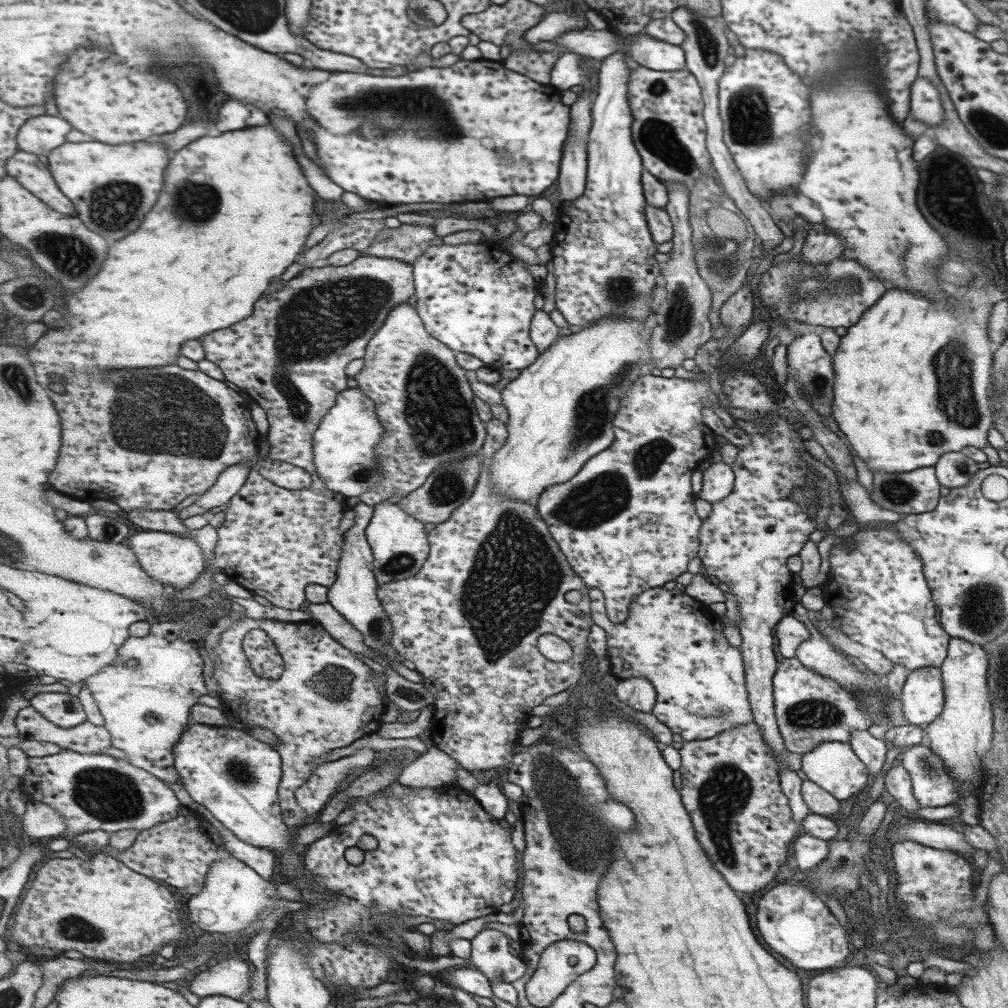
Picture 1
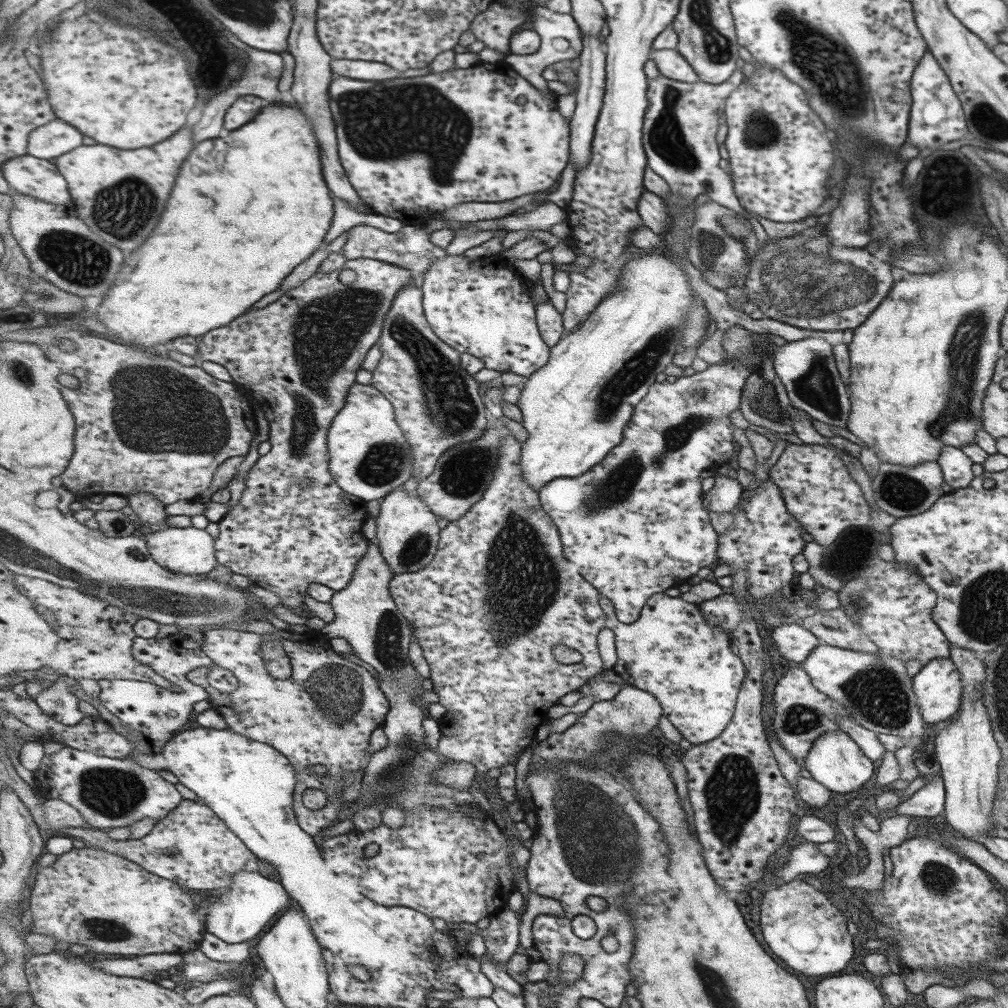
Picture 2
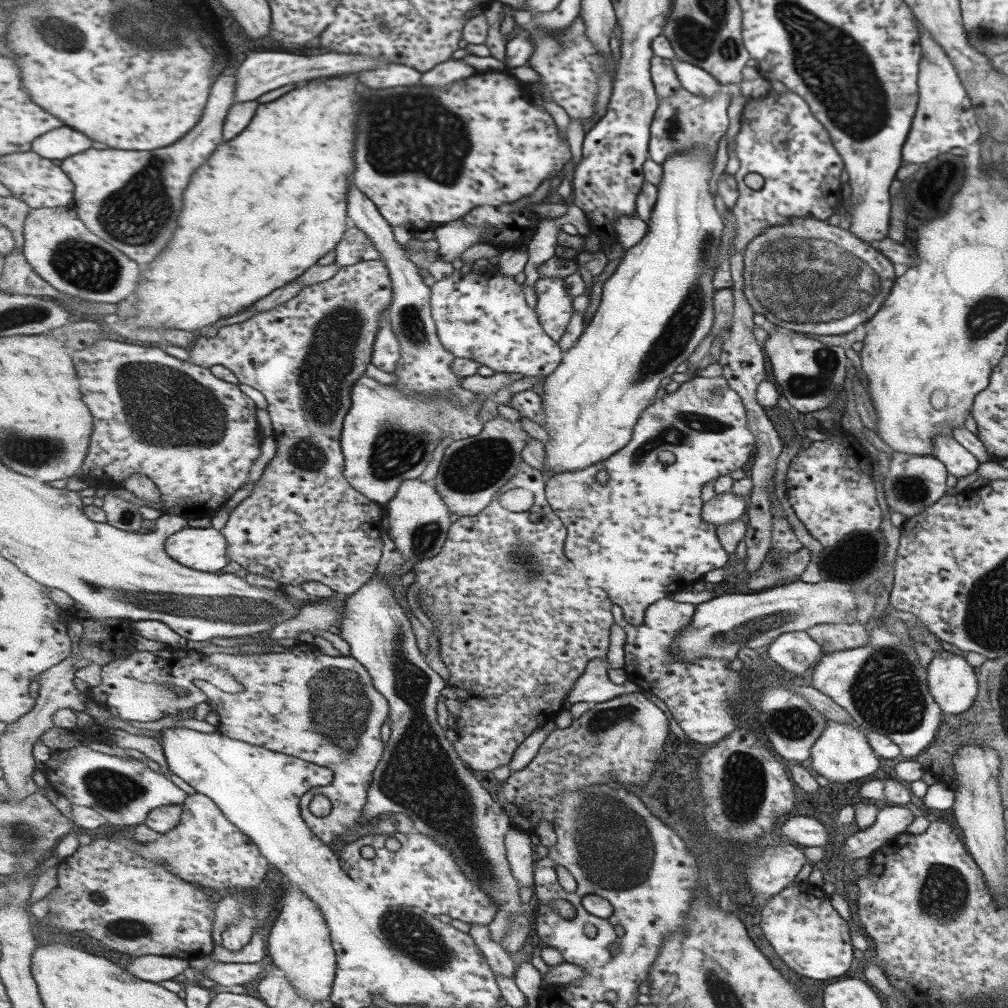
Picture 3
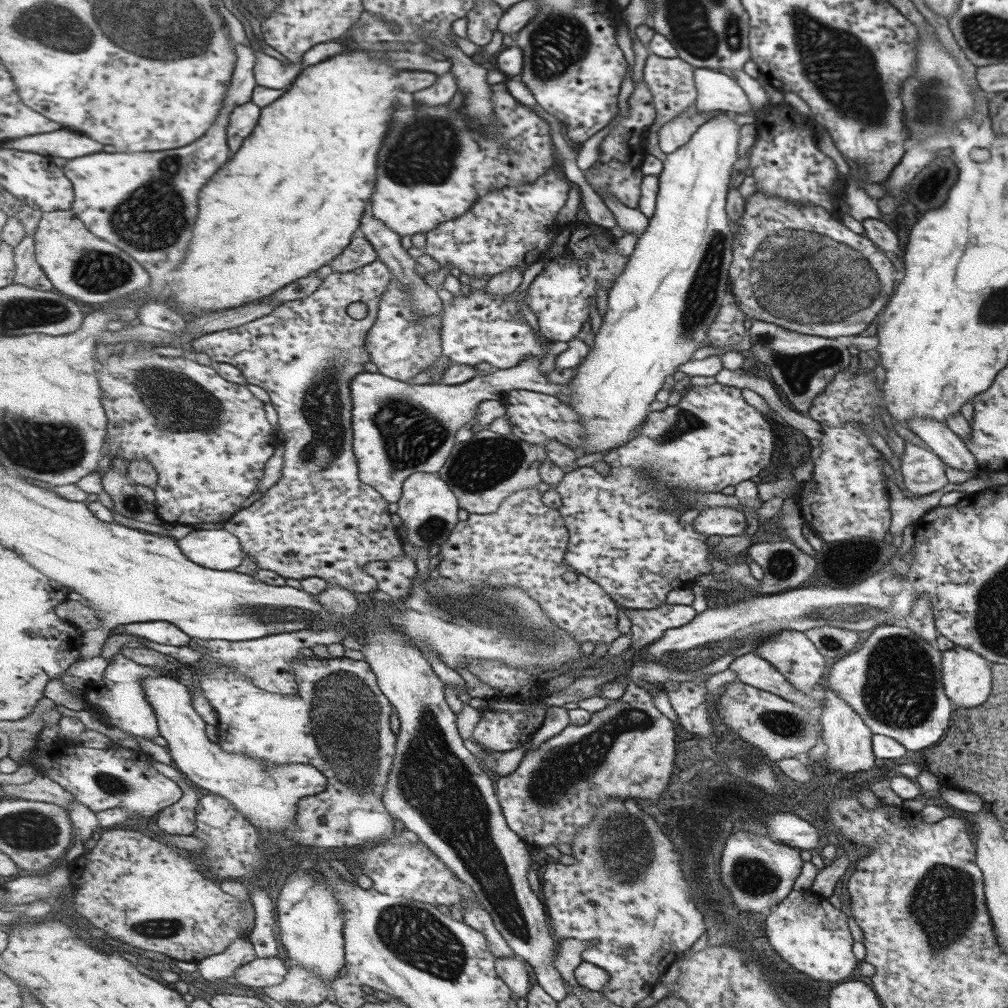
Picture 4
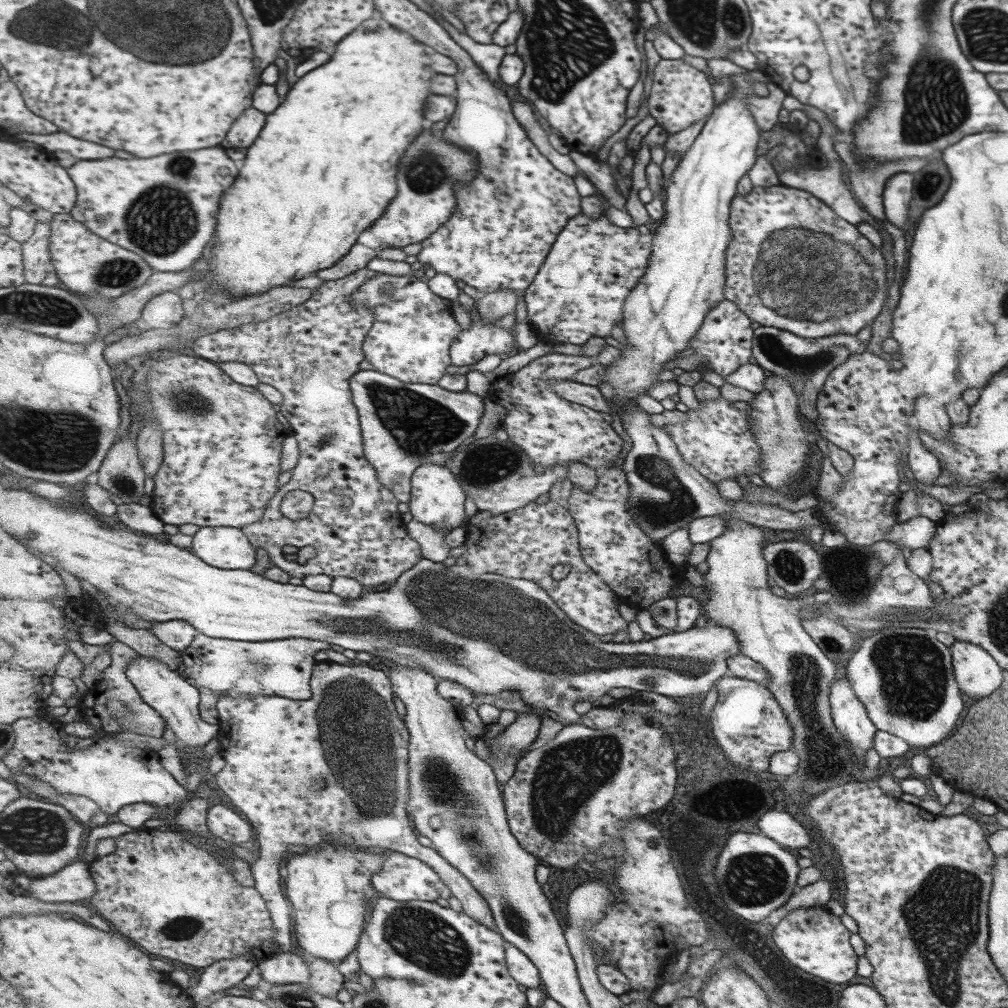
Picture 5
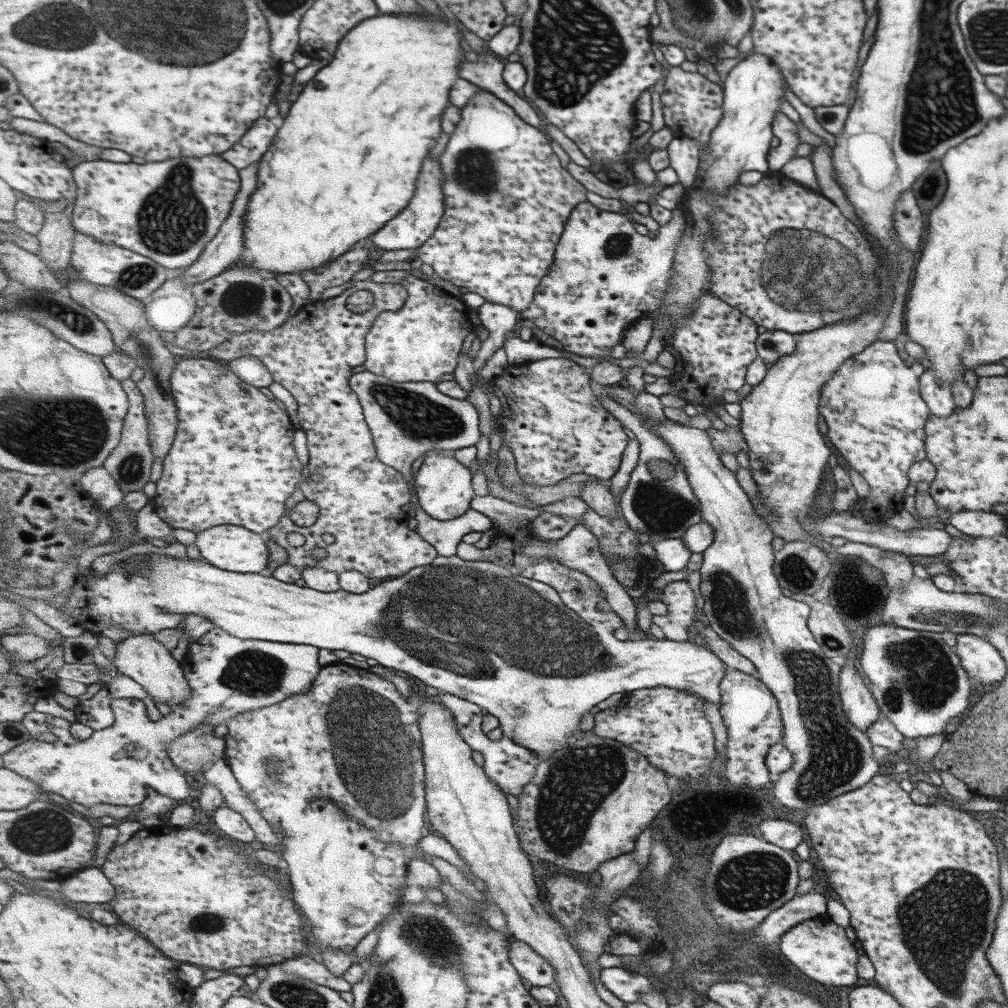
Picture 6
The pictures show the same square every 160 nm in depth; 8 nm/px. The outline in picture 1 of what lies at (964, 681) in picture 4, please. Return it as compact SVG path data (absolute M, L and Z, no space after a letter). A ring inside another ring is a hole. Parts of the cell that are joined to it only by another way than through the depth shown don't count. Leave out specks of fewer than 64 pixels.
M939 667L916 668L906 676L899 694L907 725L927 726L943 711L943 684Z

